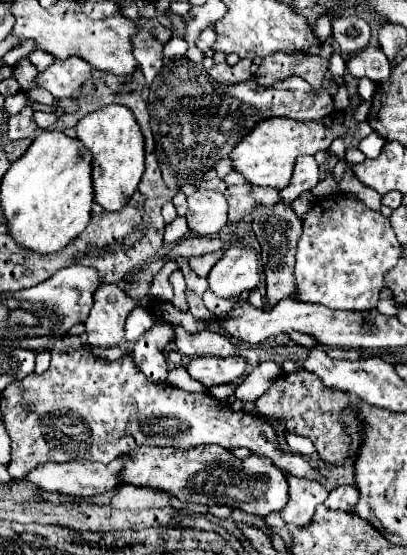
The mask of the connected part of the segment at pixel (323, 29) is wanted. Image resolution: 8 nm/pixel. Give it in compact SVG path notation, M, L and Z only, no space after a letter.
M327 16L319 18L319 20L317 20L317 26L313 28L313 32L315 32L315 36L317 36L319 40L325 40L327 36L331 36L331 18L327 18Z

